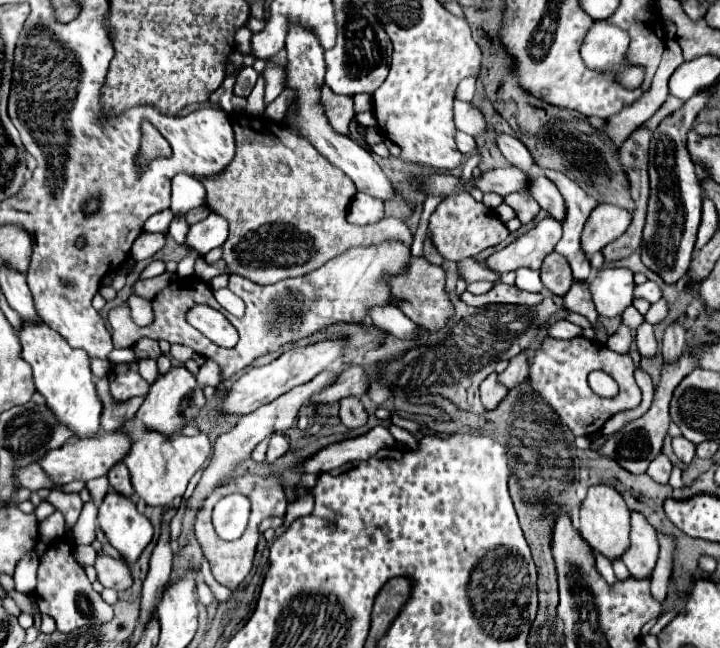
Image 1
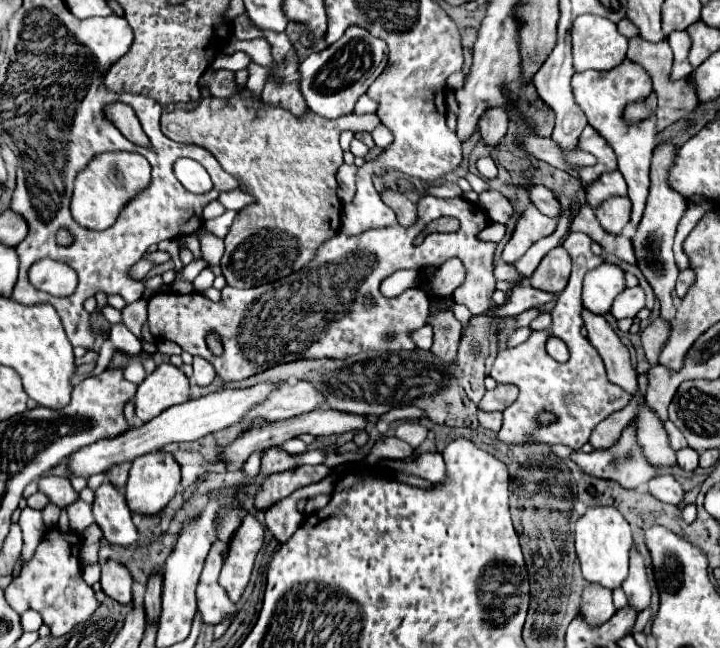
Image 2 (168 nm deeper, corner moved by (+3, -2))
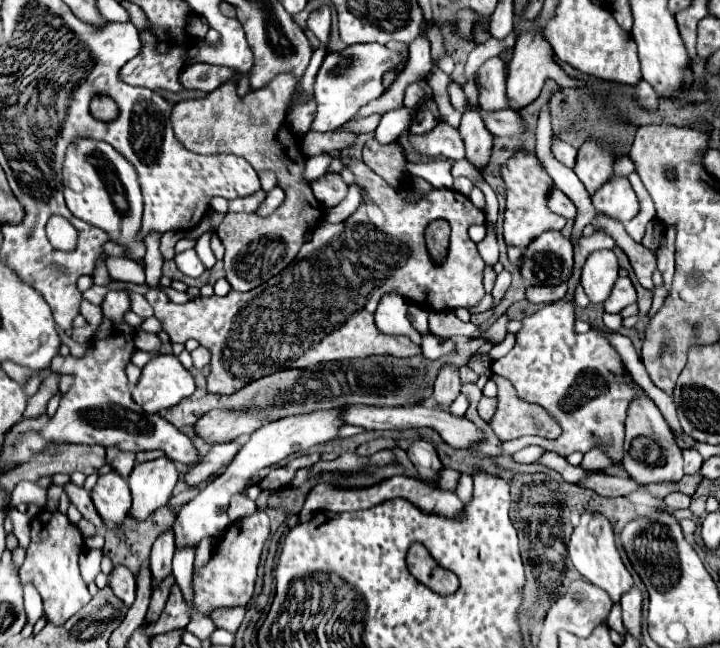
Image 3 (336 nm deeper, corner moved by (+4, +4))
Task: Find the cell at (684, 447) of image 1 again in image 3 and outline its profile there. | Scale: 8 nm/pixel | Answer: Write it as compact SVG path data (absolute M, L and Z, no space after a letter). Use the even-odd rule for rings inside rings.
M683 449L683 459L685 459L685 473L693 475L701 469L703 457L695 449Z

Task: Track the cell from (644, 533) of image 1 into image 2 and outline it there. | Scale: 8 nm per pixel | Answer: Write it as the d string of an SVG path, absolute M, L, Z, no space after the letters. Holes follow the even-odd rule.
M632 547L630 553L630 575L622 585L628 605L634 607L638 613L644 611L650 605L650 585L646 579L646 569L644 569L644 559L642 555Z

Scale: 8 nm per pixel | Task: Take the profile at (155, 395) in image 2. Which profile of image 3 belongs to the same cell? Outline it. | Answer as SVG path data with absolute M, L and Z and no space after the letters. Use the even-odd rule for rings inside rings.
M173 355L153 357L133 387L133 401L147 413L159 413L191 397L195 383L191 373Z

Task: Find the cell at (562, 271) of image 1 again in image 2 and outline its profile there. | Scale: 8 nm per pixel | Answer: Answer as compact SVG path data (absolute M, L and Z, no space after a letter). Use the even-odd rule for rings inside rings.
M558 245L540 261L540 265L530 277L530 285L540 291L560 293L568 283L570 265L572 261L570 261L568 251L562 245Z

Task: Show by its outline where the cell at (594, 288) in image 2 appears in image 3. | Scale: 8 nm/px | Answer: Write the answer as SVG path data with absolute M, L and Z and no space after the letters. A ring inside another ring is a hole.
M595 251L589 255L581 285L591 303L605 303L619 277L619 261L613 251Z

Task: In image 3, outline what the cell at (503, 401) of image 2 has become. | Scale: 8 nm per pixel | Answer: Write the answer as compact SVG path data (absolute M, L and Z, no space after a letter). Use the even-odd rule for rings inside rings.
M483 395L481 401L479 401L477 411L479 411L481 419L489 421L489 419L493 417L493 413L495 413L495 407L497 407L497 397L485 397L485 395Z

